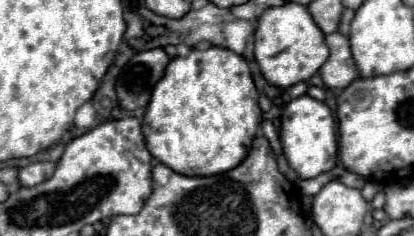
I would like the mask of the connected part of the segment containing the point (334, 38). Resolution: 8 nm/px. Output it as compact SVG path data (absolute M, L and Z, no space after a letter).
M334 32L326 36L326 44L330 48L330 56L322 64L320 76L328 88L342 90L358 76L358 70L350 52L350 42L346 36Z

